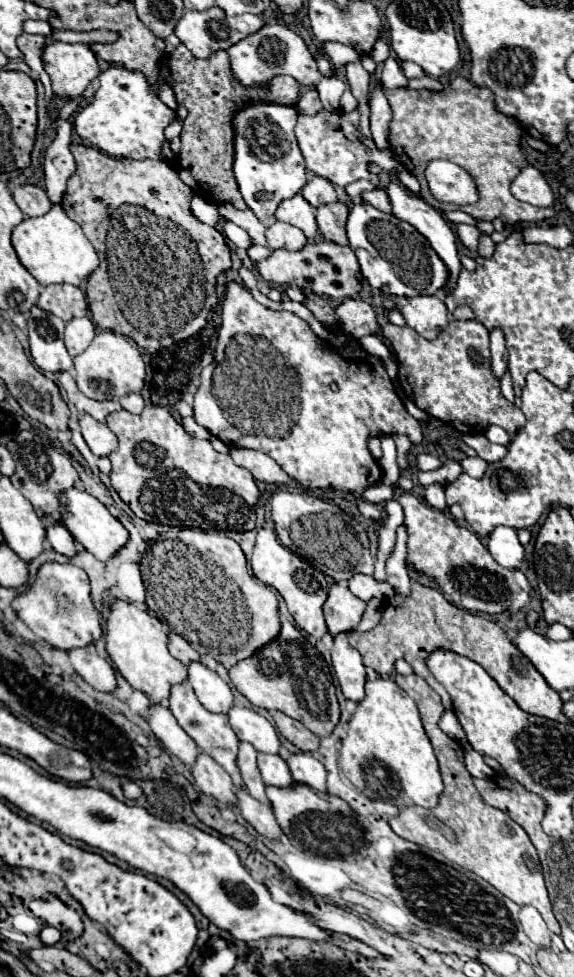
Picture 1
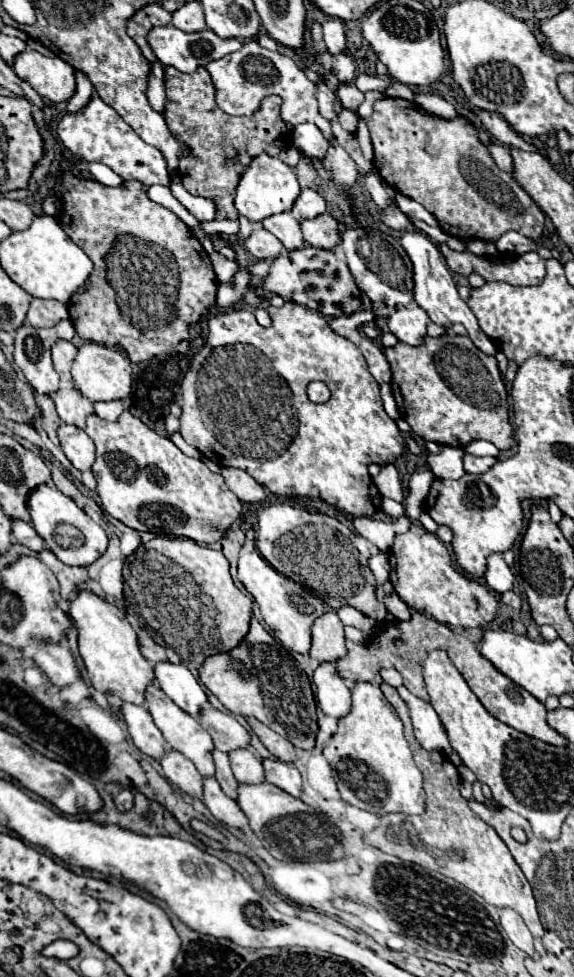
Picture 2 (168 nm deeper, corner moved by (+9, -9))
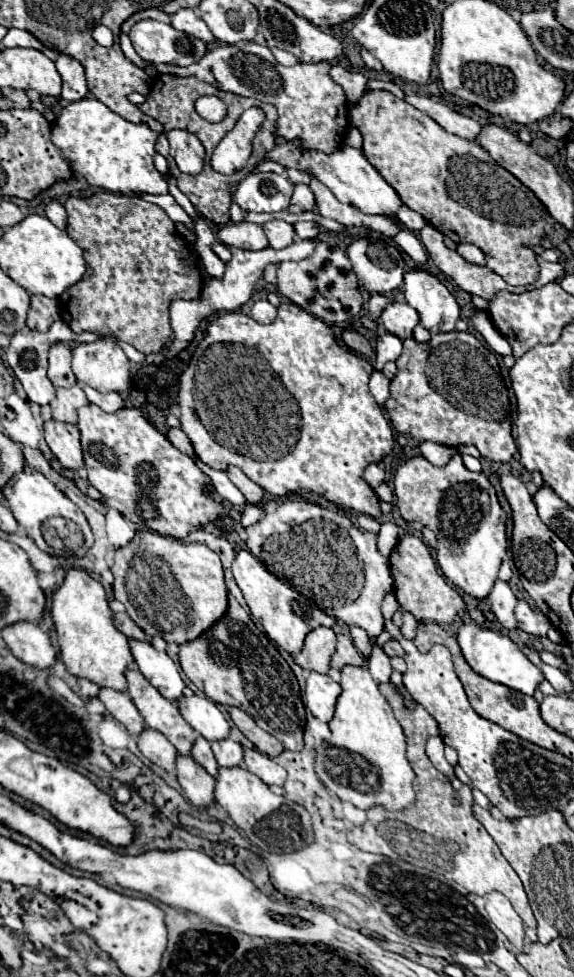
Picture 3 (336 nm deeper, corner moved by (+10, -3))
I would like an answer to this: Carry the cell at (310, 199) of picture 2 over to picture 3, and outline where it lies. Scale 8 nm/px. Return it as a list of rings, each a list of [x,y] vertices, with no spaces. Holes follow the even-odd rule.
[[[295,185],[295,191],[291,195],[289,213],[303,213],[315,209],[315,197],[309,189],[309,185]]]

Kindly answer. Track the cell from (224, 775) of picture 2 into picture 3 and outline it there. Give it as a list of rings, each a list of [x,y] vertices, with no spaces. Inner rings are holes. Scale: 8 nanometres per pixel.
[[[197,735],[197,739],[193,741],[193,751],[191,751],[191,757],[211,775],[211,777],[217,777],[217,761],[211,753],[211,743],[207,739],[203,739],[201,735]]]

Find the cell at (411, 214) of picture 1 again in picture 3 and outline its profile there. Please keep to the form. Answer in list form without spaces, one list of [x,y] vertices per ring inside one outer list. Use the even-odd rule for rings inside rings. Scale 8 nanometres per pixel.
[[[409,269],[403,283],[405,301],[417,309],[419,323],[433,331],[451,331],[459,319],[459,305],[449,289],[423,269]]]

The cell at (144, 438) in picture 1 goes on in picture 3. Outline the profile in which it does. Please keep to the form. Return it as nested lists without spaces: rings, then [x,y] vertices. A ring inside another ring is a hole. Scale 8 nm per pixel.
[[[85,405],[77,415],[89,483],[105,497],[109,507],[137,525],[143,521],[149,529],[177,539],[187,537],[223,513],[223,499],[215,491],[211,495],[203,493],[203,485],[211,483],[211,479],[189,455],[175,449],[139,409],[123,407],[109,415],[97,405]]]

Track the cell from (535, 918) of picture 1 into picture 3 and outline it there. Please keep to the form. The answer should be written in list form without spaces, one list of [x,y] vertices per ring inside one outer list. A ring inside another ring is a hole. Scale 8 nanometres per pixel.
[[[491,891],[489,895],[479,895],[485,901],[485,911],[489,913],[491,923],[517,947],[523,947],[523,921],[521,917],[513,911],[513,905],[509,903],[509,899],[505,899],[505,895]]]

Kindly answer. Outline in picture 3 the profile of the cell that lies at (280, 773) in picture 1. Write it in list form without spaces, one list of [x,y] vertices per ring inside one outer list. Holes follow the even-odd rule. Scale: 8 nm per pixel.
[[[221,739],[217,743],[211,743],[211,751],[221,767],[243,765],[243,749],[233,739]]]

